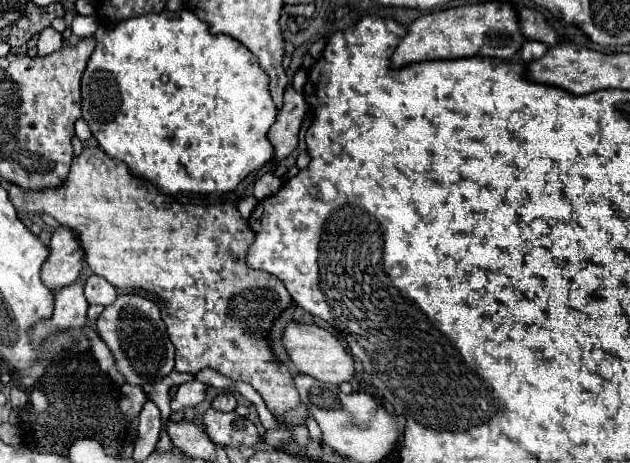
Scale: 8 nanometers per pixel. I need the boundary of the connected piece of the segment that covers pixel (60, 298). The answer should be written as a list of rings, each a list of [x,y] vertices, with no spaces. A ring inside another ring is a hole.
[[[78,278],[70,286],[64,286],[62,290],[56,292],[54,316],[48,322],[40,322],[40,326],[32,330],[34,344],[52,334],[56,328],[68,328],[68,330],[82,328],[86,322],[86,310],[88,302],[84,298],[84,280]]]

